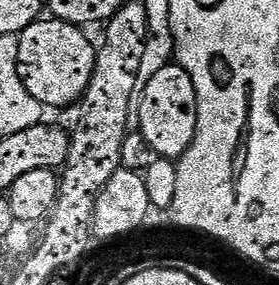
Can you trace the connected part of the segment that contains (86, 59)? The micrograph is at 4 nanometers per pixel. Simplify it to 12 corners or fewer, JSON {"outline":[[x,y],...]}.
{"outline":[[80,26],[18,34],[19,78],[40,105],[86,94],[97,49]]}

